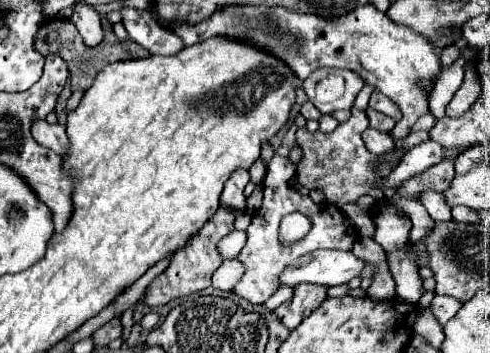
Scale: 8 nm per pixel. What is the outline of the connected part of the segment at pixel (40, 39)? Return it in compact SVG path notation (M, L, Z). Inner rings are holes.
M49 19L43 21L37 35L35 35L35 45L33 45L41 55L47 53L57 53L59 57L63 57L63 61L69 65L69 75L71 75L71 89L89 89L91 83L95 81L97 73L107 67L109 63L115 61L127 61L127 59L141 59L141 57L149 57L151 53L147 53L147 49L143 49L141 45L135 45L135 41L127 39L127 41L119 41L117 35L109 29L103 29L103 41L97 47L87 47L83 43L83 37L79 37L77 41L77 29L69 19ZM77 71L79 71L79 85L77 85Z

